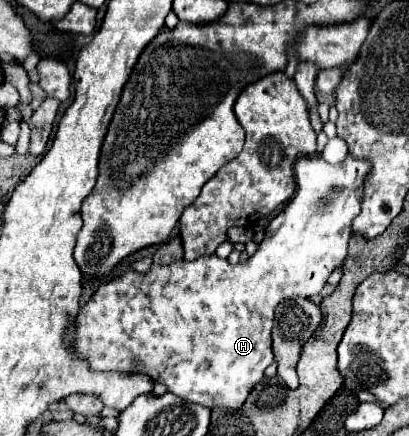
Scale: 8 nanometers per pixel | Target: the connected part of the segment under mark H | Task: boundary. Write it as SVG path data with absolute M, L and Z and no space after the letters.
M350 153L346 155L346 159L342 163L336 163L336 165L324 161L322 157L300 157L294 165L294 171L296 171L296 193L294 193L294 197L288 201L286 209L272 219L272 223L266 229L264 241L258 245L258 251L248 261L232 265L226 259L220 259L216 255L202 255L200 259L194 259L194 261L180 259L180 261L174 261L170 265L152 265L152 271L146 273L146 275L130 271L130 273L120 275L118 279L112 279L112 281L100 285L100 289L92 295L92 299L86 303L86 307L80 307L80 313L78 313L78 319L76 319L76 331L74 331L74 337L78 337L78 343L76 343L74 349L80 351L82 357L86 357L90 361L90 367L94 371L144 373L152 381L166 383L168 391L172 391L174 395L178 395L186 401L202 403L204 407L210 407L210 409L222 407L226 411L238 411L244 405L248 393L254 389L254 385L258 381L262 381L264 369L274 361L270 331L272 331L272 325L274 325L276 305L284 297L314 297L314 295L318 295L322 291L322 287L326 285L330 273L344 263L344 259L348 255L348 241L352 237L352 221L362 209L364 181L366 181L366 175L370 173L370 167L372 165L370 165L368 159L354 159L354 155L350 155Z

